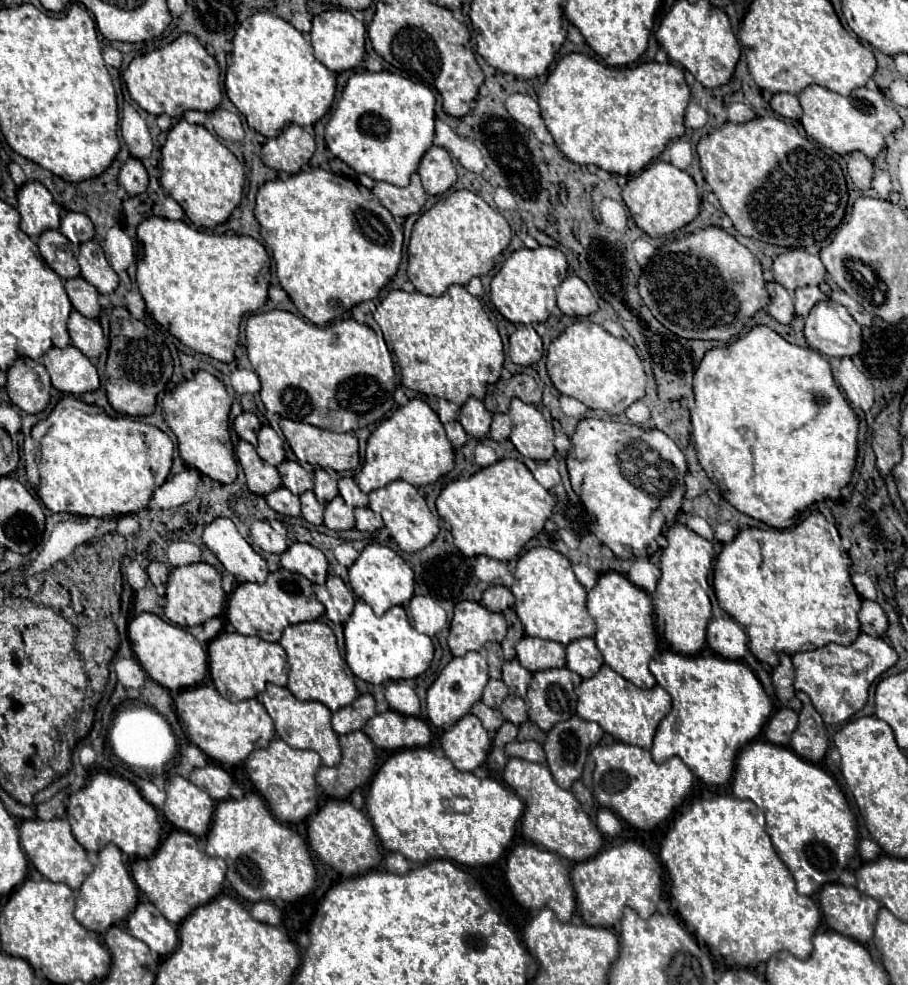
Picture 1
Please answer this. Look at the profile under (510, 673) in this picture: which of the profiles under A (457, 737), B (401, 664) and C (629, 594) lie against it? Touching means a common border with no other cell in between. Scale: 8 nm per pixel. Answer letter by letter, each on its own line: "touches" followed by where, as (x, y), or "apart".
A: apart
B: apart
C: apart

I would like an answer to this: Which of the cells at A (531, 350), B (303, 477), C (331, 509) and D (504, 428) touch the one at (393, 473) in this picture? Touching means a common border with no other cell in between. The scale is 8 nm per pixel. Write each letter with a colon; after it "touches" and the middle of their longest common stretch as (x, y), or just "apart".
A: apart
B: apart
C: apart
D: apart

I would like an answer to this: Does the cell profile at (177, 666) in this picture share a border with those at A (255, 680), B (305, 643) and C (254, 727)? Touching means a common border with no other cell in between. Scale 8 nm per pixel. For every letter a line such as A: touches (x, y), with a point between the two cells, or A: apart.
A: touches (207, 659)
B: apart
C: touches (189, 687)

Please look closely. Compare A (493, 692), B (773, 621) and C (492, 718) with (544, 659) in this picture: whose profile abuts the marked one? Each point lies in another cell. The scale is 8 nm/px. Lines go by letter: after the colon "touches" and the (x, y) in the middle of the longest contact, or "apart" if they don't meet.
A: apart
B: apart
C: apart

